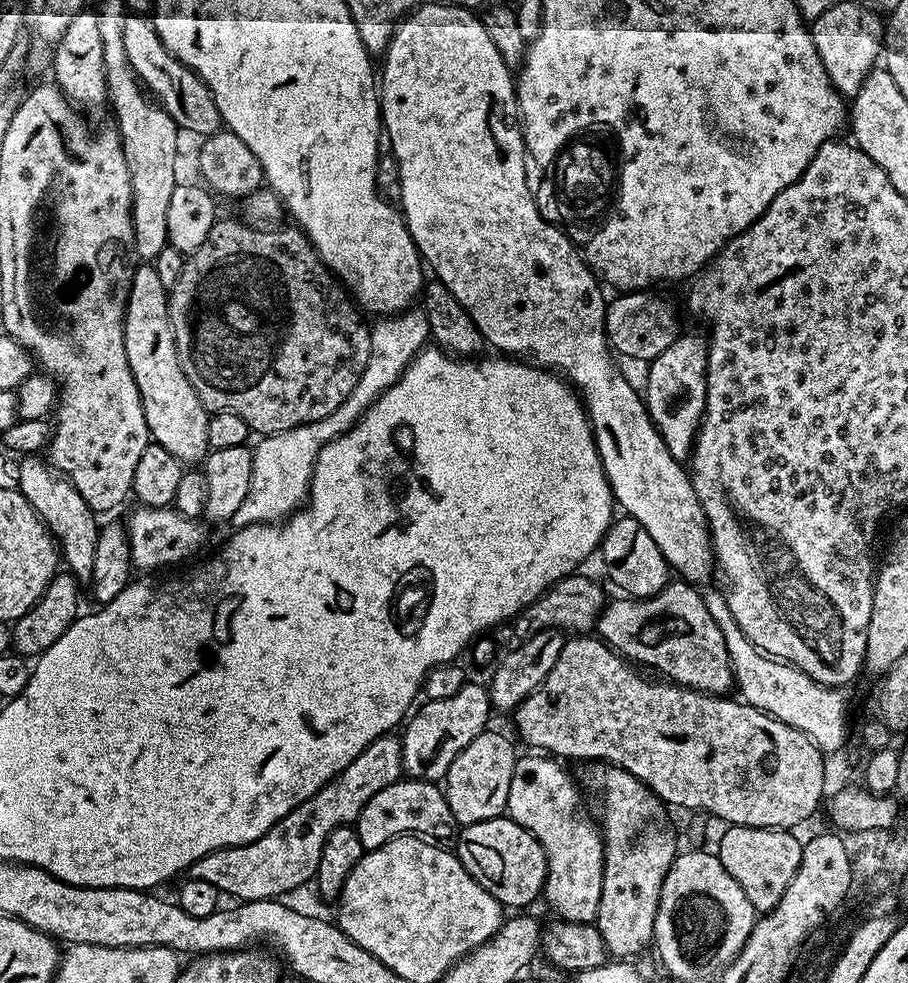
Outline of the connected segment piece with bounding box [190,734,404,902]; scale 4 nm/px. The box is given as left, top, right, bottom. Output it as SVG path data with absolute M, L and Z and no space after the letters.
M389 734L378 737L346 770L342 770L318 794L306 798L302 806L290 810L286 818L282 818L262 838L249 844L233 848L219 848L216 852L206 854L190 869L191 878L202 878L202 882L210 882L225 897L233 896L233 901L275 900L283 897L283 892L292 892L304 883L311 881L318 870L318 862L322 858L322 846L326 846L326 838L335 828L355 825L358 814L362 814L362 806L378 794L378 790L386 790L396 780L401 779L402 746L400 736Z

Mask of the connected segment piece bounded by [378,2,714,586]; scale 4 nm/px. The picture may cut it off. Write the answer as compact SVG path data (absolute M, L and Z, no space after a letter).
M451 2L444 4L421 3L419 8L413 8L399 24L396 25L396 33L388 43L383 53L384 69L378 72L378 95L380 97L380 114L382 128L386 133L386 140L392 143L392 152L400 163L400 200L399 207L410 234L414 238L416 248L420 252L423 263L434 271L435 279L441 280L458 298L458 302L474 318L474 326L484 335L485 341L492 344L497 353L507 354L512 358L519 358L527 363L535 364L538 368L555 370L563 379L572 385L578 393L587 413L588 420L592 423L592 436L596 440L596 449L600 455L600 461L604 467L604 473L608 479L608 485L612 487L612 494L617 505L624 507L623 511L646 526L646 534L658 542L658 550L666 558L669 569L677 577L683 578L693 586L703 585L711 581L714 576L714 553L712 551L712 535L708 532L708 519L702 510L702 502L698 502L698 494L692 485L692 477L689 469L681 461L666 450L666 442L662 442L660 432L648 416L648 408L645 406L641 393L616 369L614 353L608 343L608 335L604 332L604 310L606 296L600 293L602 284L588 267L585 257L576 253L574 245L568 241L568 236L560 228L555 228L550 221L544 220L542 213L536 209L536 200L528 189L529 161L524 150L524 135L520 132L520 118L516 103L516 85L514 72L502 62L502 54L494 42L490 42L490 34L486 34L486 26L483 19L475 11L467 8L459 8Z

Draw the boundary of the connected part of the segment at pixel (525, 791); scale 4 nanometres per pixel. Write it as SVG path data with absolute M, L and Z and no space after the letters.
M524 758L517 759L514 766L514 778L510 778L510 794L506 815L508 819L518 822L542 846L548 859L548 873L544 879L543 903L553 908L555 915L562 920L590 924L598 914L598 902L602 898L602 878L604 877L604 838L597 821L588 817L584 804L580 801L582 788L564 768L559 768L557 761L548 758L545 764L537 768L528 768Z

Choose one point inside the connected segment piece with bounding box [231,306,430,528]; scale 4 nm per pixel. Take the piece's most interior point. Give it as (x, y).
(282, 464)

